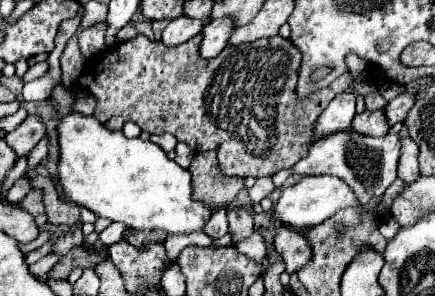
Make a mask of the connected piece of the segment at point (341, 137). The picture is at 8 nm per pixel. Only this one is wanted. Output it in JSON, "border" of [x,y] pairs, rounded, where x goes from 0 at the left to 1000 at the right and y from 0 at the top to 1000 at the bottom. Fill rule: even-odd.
{"border":[[[809,432],[768,446],[749,466],[726,473],[713,493],[713,514],[703,534],[694,534],[676,568],[657,578],[639,578],[625,591],[625,608],[637,635],[655,618],[657,605],[671,588],[763,588],[786,601],[795,622],[809,628],[818,669],[832,689],[855,682],[860,669],[878,662],[883,642],[910,608],[910,561],[915,561],[915,520],[920,520],[920,466],[915,453],[887,453],[878,466],[855,466],[814,446]]]}

